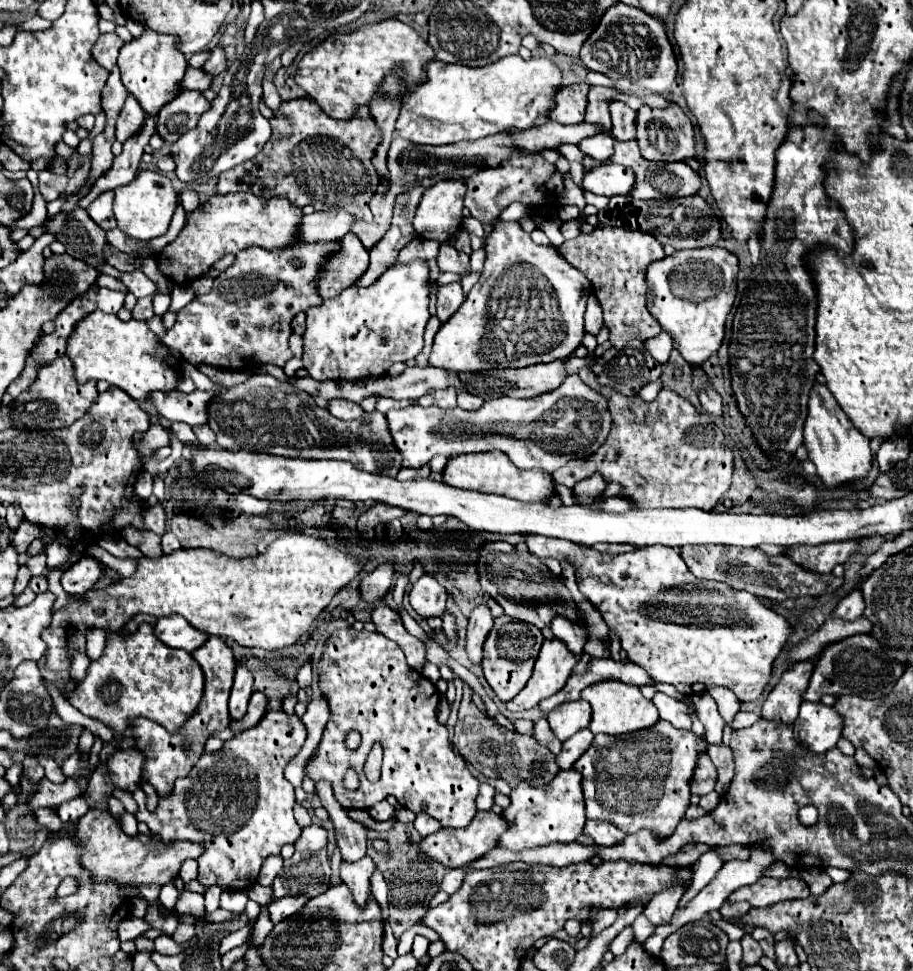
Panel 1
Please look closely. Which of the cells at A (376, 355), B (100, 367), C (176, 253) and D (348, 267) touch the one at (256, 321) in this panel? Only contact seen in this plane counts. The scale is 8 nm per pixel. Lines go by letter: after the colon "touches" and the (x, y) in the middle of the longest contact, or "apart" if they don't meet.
A: touches (315, 306)
B: touches (165, 345)
C: touches (268, 249)
D: touches (323, 269)

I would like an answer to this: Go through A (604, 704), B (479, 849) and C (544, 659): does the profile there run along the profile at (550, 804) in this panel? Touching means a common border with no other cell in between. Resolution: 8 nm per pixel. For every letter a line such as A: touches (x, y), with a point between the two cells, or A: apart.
A: apart
B: touches (505, 831)
C: apart

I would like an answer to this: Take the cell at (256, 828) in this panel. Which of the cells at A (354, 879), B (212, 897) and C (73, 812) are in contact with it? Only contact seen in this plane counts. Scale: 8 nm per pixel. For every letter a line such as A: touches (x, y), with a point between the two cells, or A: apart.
A: apart
B: touches (216, 884)
C: apart

